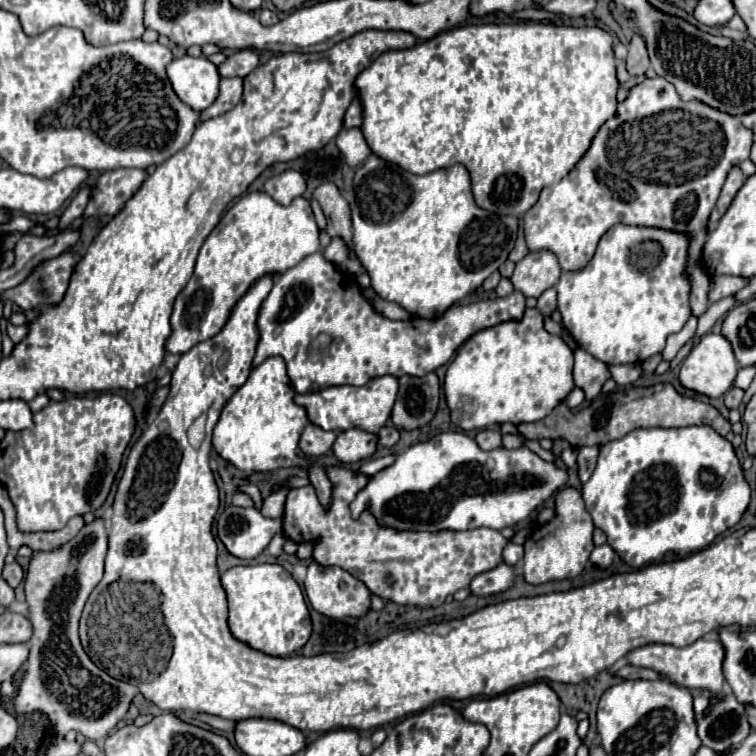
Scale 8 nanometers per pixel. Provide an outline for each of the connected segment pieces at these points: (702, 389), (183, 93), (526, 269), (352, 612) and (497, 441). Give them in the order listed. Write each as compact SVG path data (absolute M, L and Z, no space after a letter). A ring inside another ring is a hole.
M707 333L687 355L687 359L681 365L681 373L679 373L679 381L683 387L693 389L697 393L703 393L707 397L721 397L723 393L727 393L727 389L733 387L735 375L739 371L739 363L733 355L731 343L721 335L721 333Z
M177 57L167 67L167 75L179 99L197 113L219 95L219 69L207 57Z
M551 251L529 253L523 261L515 265L511 283L525 297L539 297L543 291L557 285L561 277L561 265Z
M311 563L307 567L305 577L305 591L311 607L319 611L325 617L341 619L341 617L361 617L369 611L369 589L355 577L351 577L347 571L339 567L323 567L319 563Z
M483 429L477 433L475 439L483 451L491 451L491 449L501 447L501 433L497 429Z

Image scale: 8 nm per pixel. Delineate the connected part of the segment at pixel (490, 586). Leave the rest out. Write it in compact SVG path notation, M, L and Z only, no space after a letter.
M503 563L495 569L491 569L491 573L481 573L479 577L475 577L471 581L469 589L471 589L471 595L485 597L485 595L507 591L513 585L513 581L515 581L515 567Z

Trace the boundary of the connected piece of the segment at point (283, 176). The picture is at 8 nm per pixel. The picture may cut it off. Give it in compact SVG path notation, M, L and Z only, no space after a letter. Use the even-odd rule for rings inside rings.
M283 171L279 175L273 175L265 181L265 193L271 195L277 203L289 205L295 197L303 195L305 191L305 179L297 171Z

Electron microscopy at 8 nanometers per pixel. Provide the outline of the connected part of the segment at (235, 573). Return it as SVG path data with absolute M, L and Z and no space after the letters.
M281 565L231 567L227 573L221 575L221 585L227 591L227 599L229 599L229 629L239 641L251 645L257 651L273 655L273 657L287 657L287 655L299 651L307 643L307 639L311 635L309 609L303 601L301 587L291 577L291 573L285 571Z

